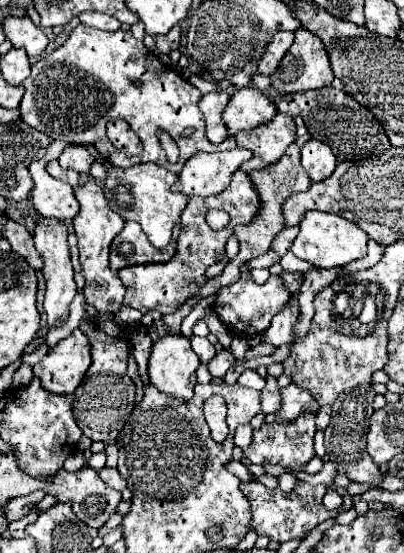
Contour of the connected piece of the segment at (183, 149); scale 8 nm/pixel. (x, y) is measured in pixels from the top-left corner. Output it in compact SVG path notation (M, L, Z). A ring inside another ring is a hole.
M78 25L68 39L64 41L62 47L58 47L54 53L46 55L44 59L40 59L38 63L32 65L32 73L24 79L24 97L20 101L20 119L24 123L28 123L30 127L34 127L36 131L48 135L50 139L62 139L66 143L82 143L86 147L94 147L102 157L106 157L108 163L112 163L114 167L130 167L136 163L156 163L166 167L172 173L180 173L184 163L198 151L206 151L206 153L214 153L214 151L226 151L226 149L234 149L236 141L230 135L226 139L226 143L214 145L208 141L206 131L204 131L204 119L202 113L198 109L198 101L202 97L202 93L178 71L174 71L172 67L164 65L156 53L148 51L146 45L138 39L134 39L134 35L130 31L102 31L102 29L94 29L94 27L86 27L86 25ZM134 81L140 81L140 87L134 87ZM112 119L124 119L132 131L142 139L144 151L140 155L128 157L124 153L120 153L110 139L106 137L106 123ZM164 129L172 135L172 139L178 143L180 147L180 159L176 165L170 165L166 159L164 149L160 147L158 141L158 131ZM186 129L194 129L194 133L190 133L188 137L184 137L182 133Z

